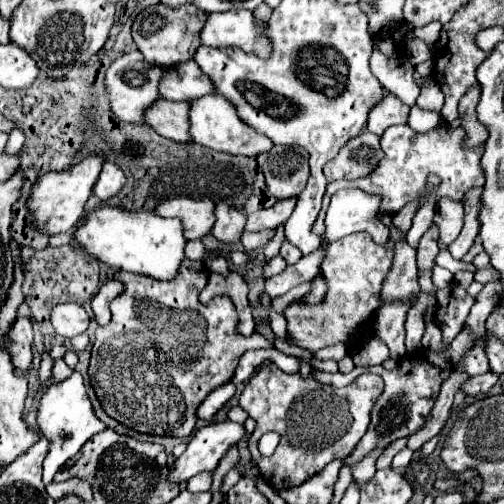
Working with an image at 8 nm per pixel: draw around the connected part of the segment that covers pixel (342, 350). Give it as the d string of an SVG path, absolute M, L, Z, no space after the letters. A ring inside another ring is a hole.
M338 343L334 347L326 347L326 349L320 349L316 353L312 353L318 361L326 361L326 359L334 359L334 361L340 361L342 357L348 355L348 347L344 343Z

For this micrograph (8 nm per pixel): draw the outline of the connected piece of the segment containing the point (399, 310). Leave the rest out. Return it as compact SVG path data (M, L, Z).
M384 303L376 315L376 335L388 345L394 361L400 361L406 355L404 321L410 307L410 303Z

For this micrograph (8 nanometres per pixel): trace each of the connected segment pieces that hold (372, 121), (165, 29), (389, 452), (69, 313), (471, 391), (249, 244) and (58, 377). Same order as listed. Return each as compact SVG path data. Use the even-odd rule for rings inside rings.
M388 93L384 97L384 101L374 109L374 113L370 113L368 131L372 131L374 135L380 135L382 137L382 133L388 127L406 123L408 121L408 113L410 113L410 107L404 105L396 95Z
M162 3L158 5L152 5L152 7L146 7L142 9L138 15L136 15L136 21L132 23L132 39L136 43L136 47L140 49L140 53L144 55L146 63L150 65L160 65L160 67L174 67L178 63L184 63L188 59L192 59L194 51L198 49L200 45L200 31L204 27L204 21L206 21L206 15L204 11L200 11L198 7L192 7L190 3L184 5L184 11L182 7L178 9L172 9L172 7L164 7ZM172 17L172 19L168 19ZM184 29L190 29L192 31L192 45L190 47L184 47L182 45L182 33Z
M398 439L396 443L390 443L390 445L382 451L382 455L378 457L376 469L388 469L390 463L392 463L392 457L394 457L398 451L402 451L404 447L406 447L406 439Z
M60 303L52 307L50 323L58 335L72 339L88 329L88 313L78 303Z
M488 371L488 373L484 373L484 375L470 377L470 379L464 383L462 391L466 391L466 395L470 395L470 397L478 397L478 395L488 393L488 391L494 387L496 381L498 381L498 375L492 373L492 371Z
M267 229L260 231L260 233L249 233L248 231L244 231L240 243L244 245L244 249L246 250L256 249L269 242L276 234L276 230L277 229Z
M64 359L54 361L54 367L52 367L52 377L54 377L54 381L62 381L62 379L66 379L70 373L72 373L72 369L64 363Z

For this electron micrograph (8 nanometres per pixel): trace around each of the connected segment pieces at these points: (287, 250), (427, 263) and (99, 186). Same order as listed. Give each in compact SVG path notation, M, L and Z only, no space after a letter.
M284 241L284 243L282 243L280 255L284 257L284 261L286 261L288 265L292 265L292 263L298 263L298 261L300 261L300 257L302 257L302 253L300 253L300 251L298 251L294 245L290 245L288 241Z
M432 223L418 245L418 267L432 269L436 265L434 263L436 255L438 255L438 225Z
M106 161L100 175L98 175L98 181L94 185L94 191L92 195L98 197L100 201L108 201L110 197L114 197L126 183L126 177L122 173L122 169L112 163L112 161Z

